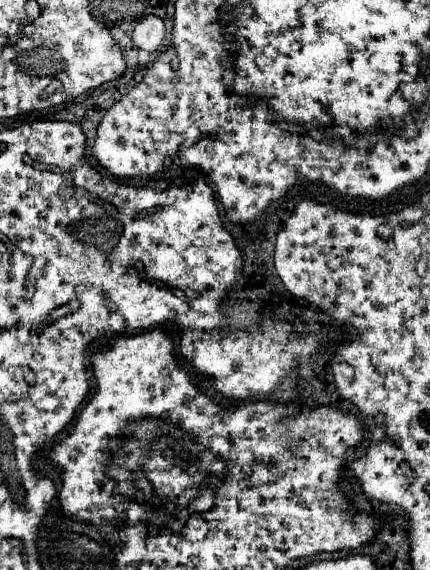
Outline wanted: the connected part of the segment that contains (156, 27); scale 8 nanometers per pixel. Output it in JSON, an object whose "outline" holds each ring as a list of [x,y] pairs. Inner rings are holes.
{"outline":[[[144,16],[132,34],[134,42],[138,48],[146,50],[146,52],[156,52],[164,46],[164,38],[166,38],[166,28],[162,18],[158,16]]]}

